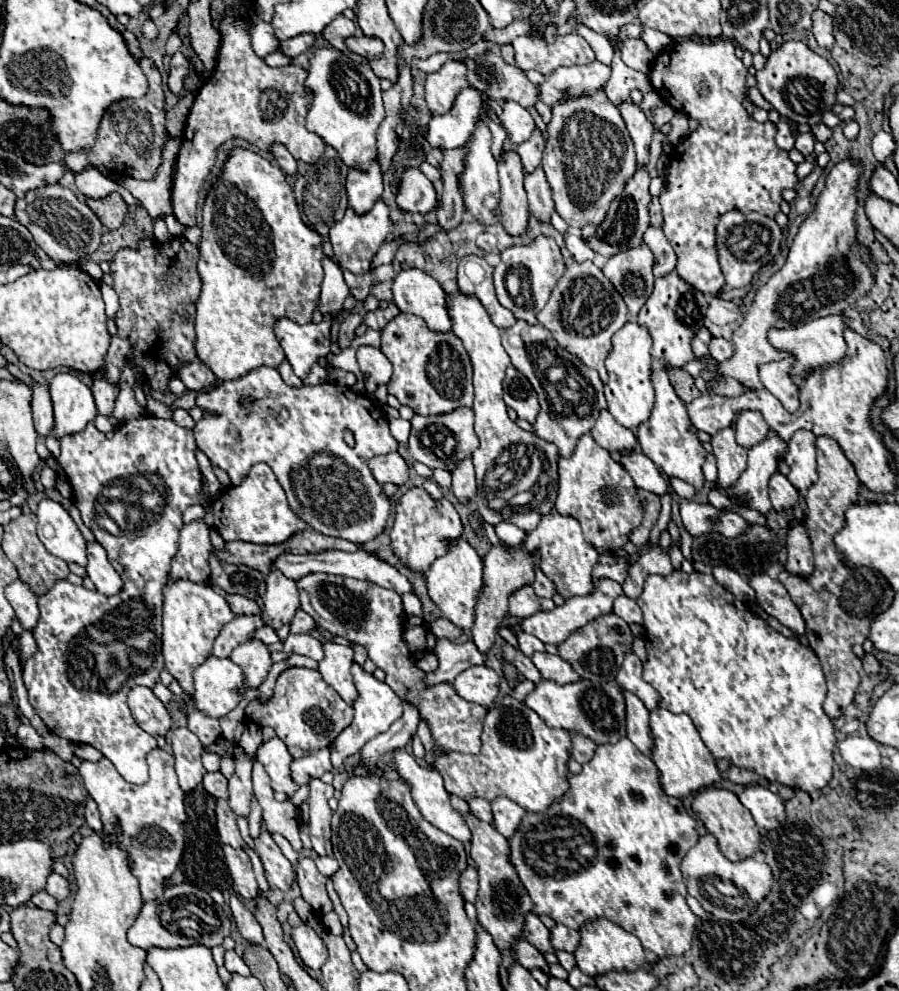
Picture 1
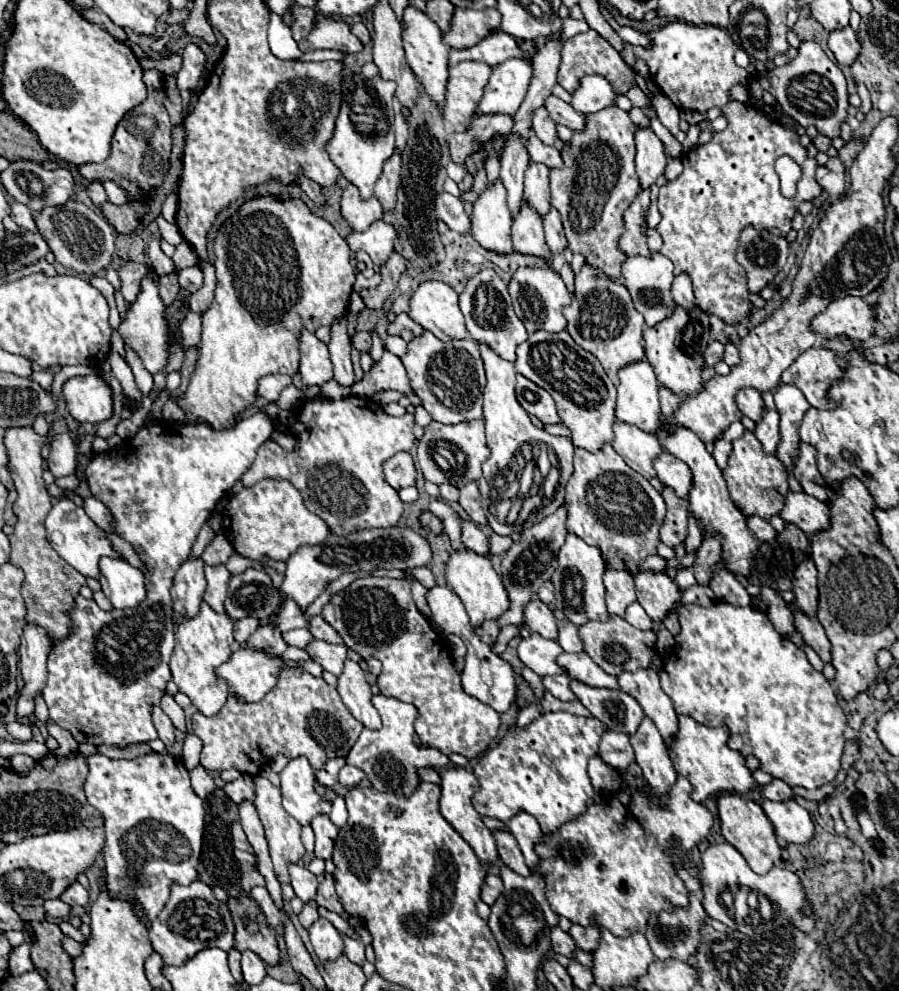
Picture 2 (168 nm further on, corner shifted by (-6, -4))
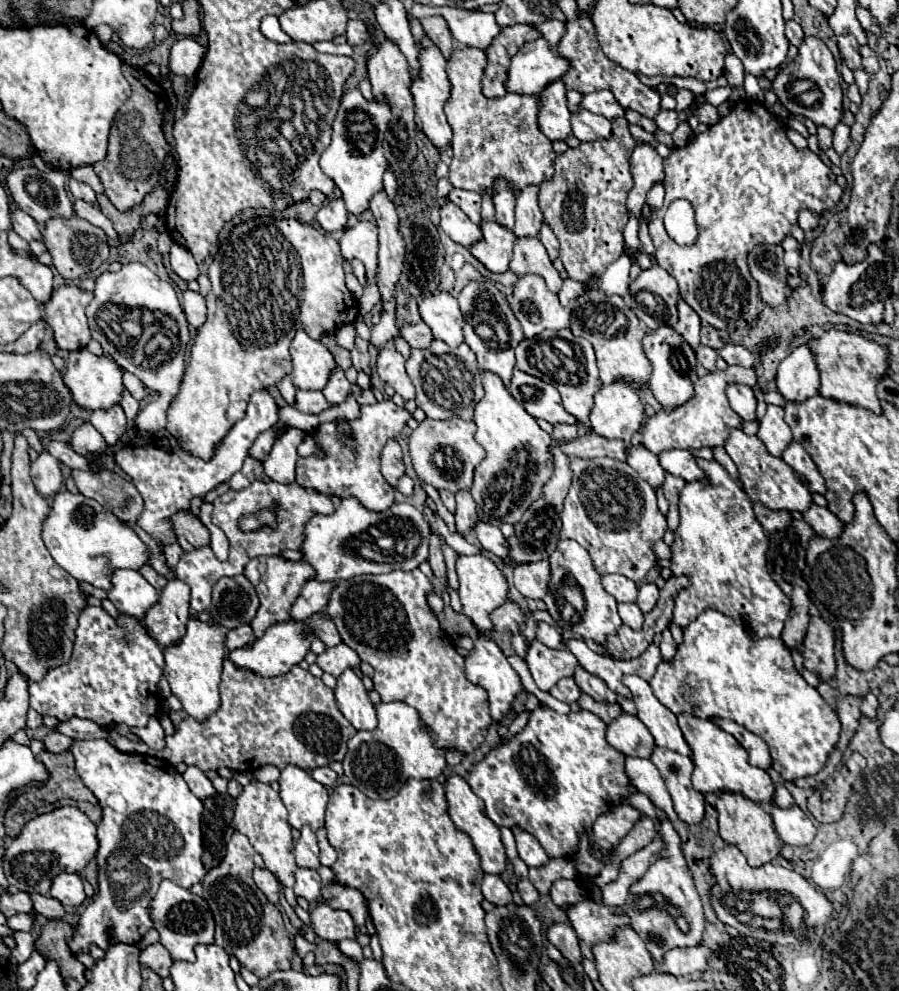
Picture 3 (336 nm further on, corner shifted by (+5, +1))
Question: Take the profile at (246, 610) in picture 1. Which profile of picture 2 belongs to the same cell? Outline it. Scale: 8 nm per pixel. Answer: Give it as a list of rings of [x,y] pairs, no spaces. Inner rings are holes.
[[[242,617],[240,621],[234,623],[234,639],[236,643],[244,645],[248,641],[248,637],[258,629],[260,621],[256,617]]]

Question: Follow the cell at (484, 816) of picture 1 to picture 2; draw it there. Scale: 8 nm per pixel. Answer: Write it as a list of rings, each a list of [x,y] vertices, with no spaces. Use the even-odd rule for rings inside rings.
[[[494,829],[492,835],[494,835],[494,839],[496,839],[496,847],[498,847],[500,859],[502,859],[510,869],[514,869],[518,875],[528,877],[528,875],[530,875],[530,869],[526,867],[524,857],[522,857],[522,853],[520,853],[520,847],[516,845],[516,839],[512,837],[512,833],[510,833],[508,829]]]

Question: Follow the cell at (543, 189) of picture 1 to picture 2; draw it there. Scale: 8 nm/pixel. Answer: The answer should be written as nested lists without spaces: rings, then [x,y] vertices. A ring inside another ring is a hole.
[[[550,207],[550,211],[542,217],[542,225],[544,225],[544,235],[546,235],[546,243],[548,243],[550,251],[562,253],[568,243],[566,243],[566,237],[564,237],[560,213],[554,207]]]

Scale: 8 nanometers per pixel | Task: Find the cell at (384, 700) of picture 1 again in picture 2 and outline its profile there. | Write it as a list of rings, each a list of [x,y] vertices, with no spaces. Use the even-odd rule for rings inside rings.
[[[382,693],[372,697],[372,705],[378,709],[382,717],[382,729],[362,729],[358,741],[350,749],[346,763],[360,767],[366,771],[368,781],[378,789],[378,791],[388,791],[396,795],[410,795],[414,793],[416,785],[420,783],[418,779],[418,769],[422,767],[436,767],[442,769],[448,765],[448,757],[440,753],[438,749],[432,747],[418,747],[412,741],[414,735],[414,721],[418,717],[418,711],[412,703],[404,703],[396,697],[386,697]]]

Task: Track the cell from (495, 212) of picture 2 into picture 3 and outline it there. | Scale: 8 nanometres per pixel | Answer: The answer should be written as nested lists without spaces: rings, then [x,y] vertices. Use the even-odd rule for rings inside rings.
[[[483,222],[483,242],[477,242],[471,246],[471,254],[489,270],[495,274],[507,272],[511,254],[513,254],[513,240],[515,234],[497,222]]]

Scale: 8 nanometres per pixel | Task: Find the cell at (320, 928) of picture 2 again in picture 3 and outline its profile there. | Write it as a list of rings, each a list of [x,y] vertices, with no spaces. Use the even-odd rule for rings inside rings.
[[[317,904],[311,910],[311,926],[317,936],[329,942],[355,938],[355,922],[347,910],[329,908],[329,904]]]

